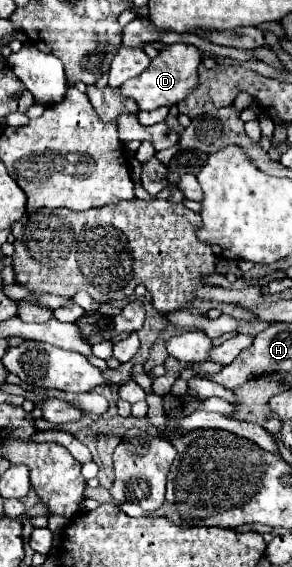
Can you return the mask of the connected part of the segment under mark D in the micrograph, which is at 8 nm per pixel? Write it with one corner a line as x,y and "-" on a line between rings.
168,45
160,51
156,59
148,65
146,71
142,71
138,77
132,77
120,87
122,99
134,99
138,107
144,111
158,109
162,105
170,107
180,103
184,97
192,93
192,89
198,85
198,63
200,63
200,51
194,45

